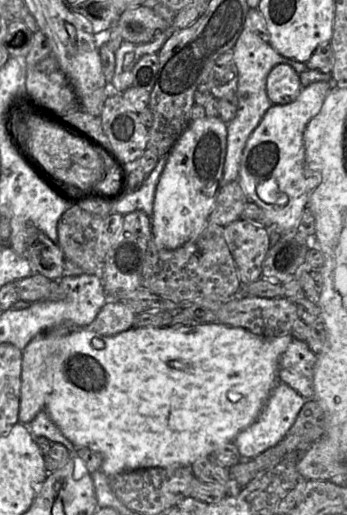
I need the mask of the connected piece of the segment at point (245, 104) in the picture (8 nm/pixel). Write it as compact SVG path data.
M246 26L243 27L239 38L232 48L232 54L238 70L236 92L238 108L236 116L232 121L227 123L227 143L222 186L234 180L238 180L240 161L246 142L253 130L258 126L266 111L272 105L266 92L266 81L269 72L277 64L287 64L298 74L308 70L306 63L283 57L269 43L262 41Z

